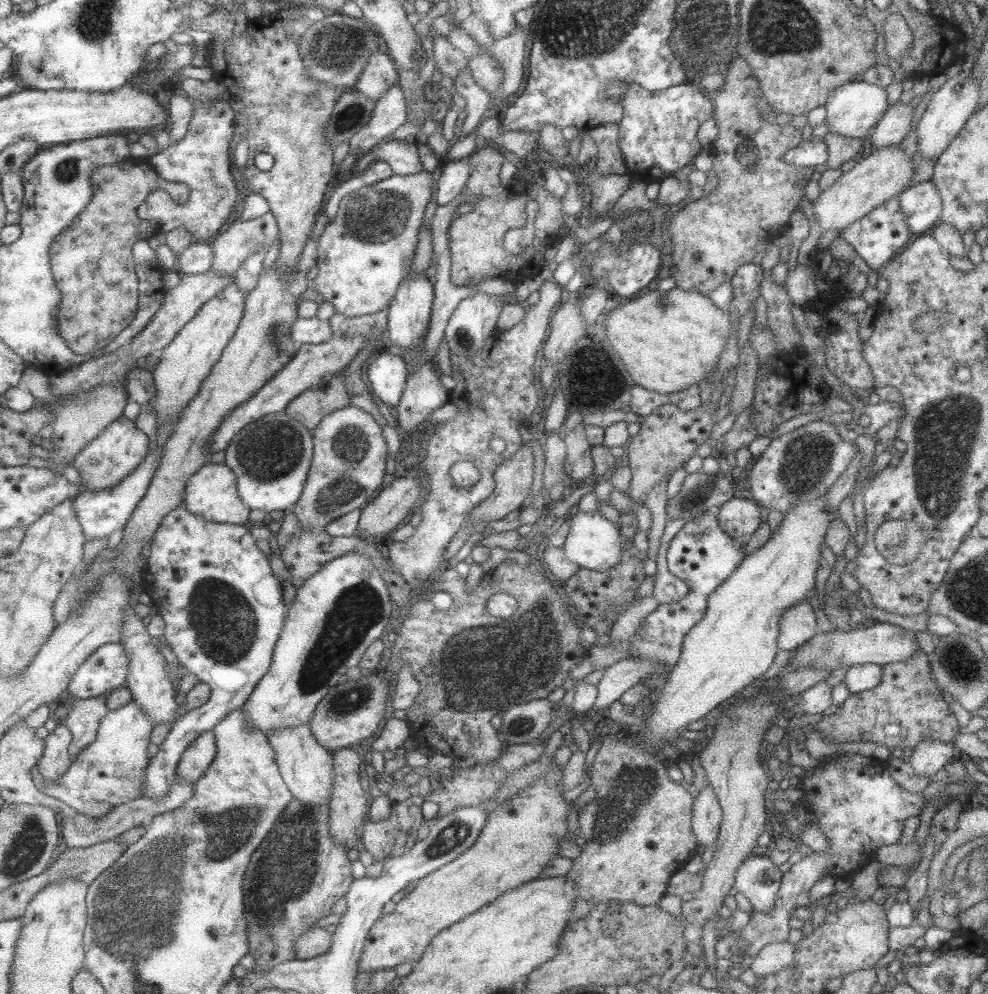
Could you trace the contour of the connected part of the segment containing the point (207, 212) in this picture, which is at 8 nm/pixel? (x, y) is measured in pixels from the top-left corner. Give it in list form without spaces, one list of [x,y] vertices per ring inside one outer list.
[[[217,100],[209,106],[196,104],[196,116],[184,143],[171,145],[152,157],[152,164],[162,173],[162,177],[172,182],[185,182],[192,187],[189,201],[178,204],[170,192],[158,188],[152,192],[152,200],[140,206],[138,216],[158,221],[161,232],[168,233],[186,227],[193,232],[196,242],[212,242],[221,234],[220,230],[230,220],[240,200],[240,190],[232,174],[235,158],[230,150],[234,136],[237,135],[234,124],[238,114],[227,100]]]

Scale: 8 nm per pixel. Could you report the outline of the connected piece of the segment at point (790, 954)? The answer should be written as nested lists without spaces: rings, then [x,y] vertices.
[[[786,942],[771,943],[758,952],[755,958],[748,960],[748,966],[752,969],[754,974],[760,978],[762,976],[769,976],[770,974],[775,974],[780,970],[785,970],[790,967],[795,956],[795,946]]]

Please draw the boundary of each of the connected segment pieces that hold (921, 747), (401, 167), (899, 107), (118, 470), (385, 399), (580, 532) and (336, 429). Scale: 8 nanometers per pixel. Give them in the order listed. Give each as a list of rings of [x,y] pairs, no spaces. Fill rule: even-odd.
[[[926,738],[914,746],[914,752],[910,756],[910,764],[918,776],[933,779],[938,770],[945,768],[948,762],[958,758],[959,752],[952,744],[946,744],[942,740]]]
[[[396,139],[386,140],[368,153],[366,158],[370,158],[370,162],[366,168],[370,168],[374,161],[384,160],[393,166],[395,174],[408,176],[422,173],[426,171],[426,166],[422,162],[419,145],[418,142],[410,144],[410,142]]]
[[[898,101],[884,113],[878,121],[873,134],[868,136],[867,144],[872,148],[886,148],[892,144],[900,144],[906,134],[912,130],[912,120],[915,108],[912,104],[903,104]]]
[[[126,416],[118,419],[100,439],[94,440],[94,443],[78,456],[74,466],[81,474],[81,486],[87,486],[88,491],[99,492],[120,485],[120,482],[129,478],[142,462],[148,459],[151,449],[150,436],[138,428],[136,421]]]
[[[380,350],[367,367],[367,378],[381,404],[399,406],[408,386],[410,364],[405,356]]]
[[[580,511],[574,518],[568,518],[573,522],[572,531],[568,535],[568,542],[563,547],[572,562],[596,572],[605,572],[620,563],[622,555],[625,554],[625,548],[622,545],[621,529],[617,524],[607,520],[599,511]]]
[[[350,405],[326,416],[316,430],[315,441],[317,448],[309,483],[301,502],[293,509],[306,531],[282,546],[291,574],[305,581],[318,575],[332,560],[348,552],[366,550],[366,545],[364,548],[346,548],[346,538],[334,538],[326,528],[334,520],[360,510],[366,500],[382,488],[390,460],[390,446],[382,424],[373,413],[358,406]]]

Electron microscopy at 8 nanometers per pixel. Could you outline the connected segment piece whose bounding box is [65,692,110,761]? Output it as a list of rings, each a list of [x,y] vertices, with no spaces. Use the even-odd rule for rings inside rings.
[[[70,692],[68,697],[72,698],[71,701],[74,706],[65,724],[75,734],[71,748],[72,758],[75,761],[84,752],[84,748],[88,748],[88,745],[98,738],[103,721],[108,716],[110,708],[108,695],[83,699]]]

